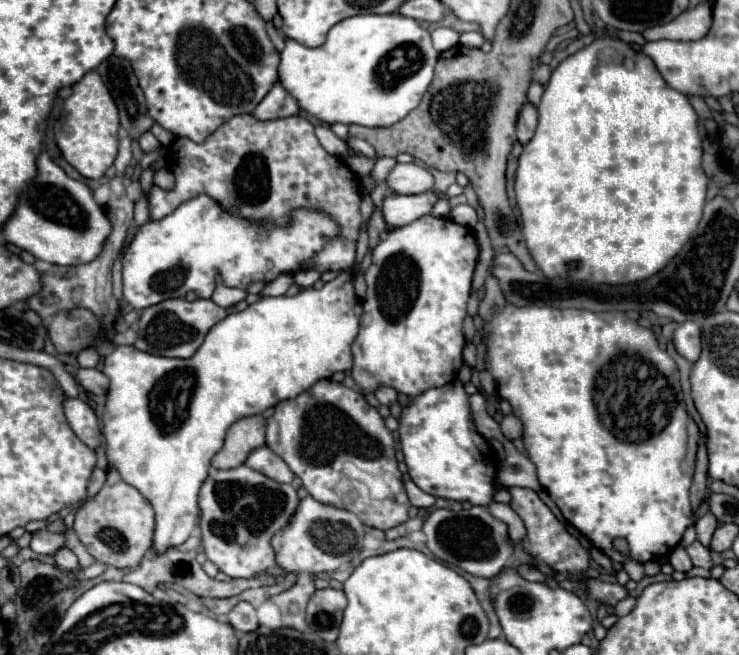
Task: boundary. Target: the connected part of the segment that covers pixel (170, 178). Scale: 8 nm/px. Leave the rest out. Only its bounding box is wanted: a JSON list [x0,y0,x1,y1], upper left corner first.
[154,169,174,189]

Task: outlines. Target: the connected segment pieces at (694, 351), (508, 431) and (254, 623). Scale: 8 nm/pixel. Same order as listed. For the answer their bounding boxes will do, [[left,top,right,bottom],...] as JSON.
[[672,321,700,363],[500,413,524,439],[228,603,258,633]]

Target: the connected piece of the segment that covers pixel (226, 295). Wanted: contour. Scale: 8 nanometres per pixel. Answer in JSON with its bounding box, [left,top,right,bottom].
[212,287,246,307]

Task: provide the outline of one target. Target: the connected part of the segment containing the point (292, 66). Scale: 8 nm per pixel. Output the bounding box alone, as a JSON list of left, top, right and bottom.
[278,13,438,127]

